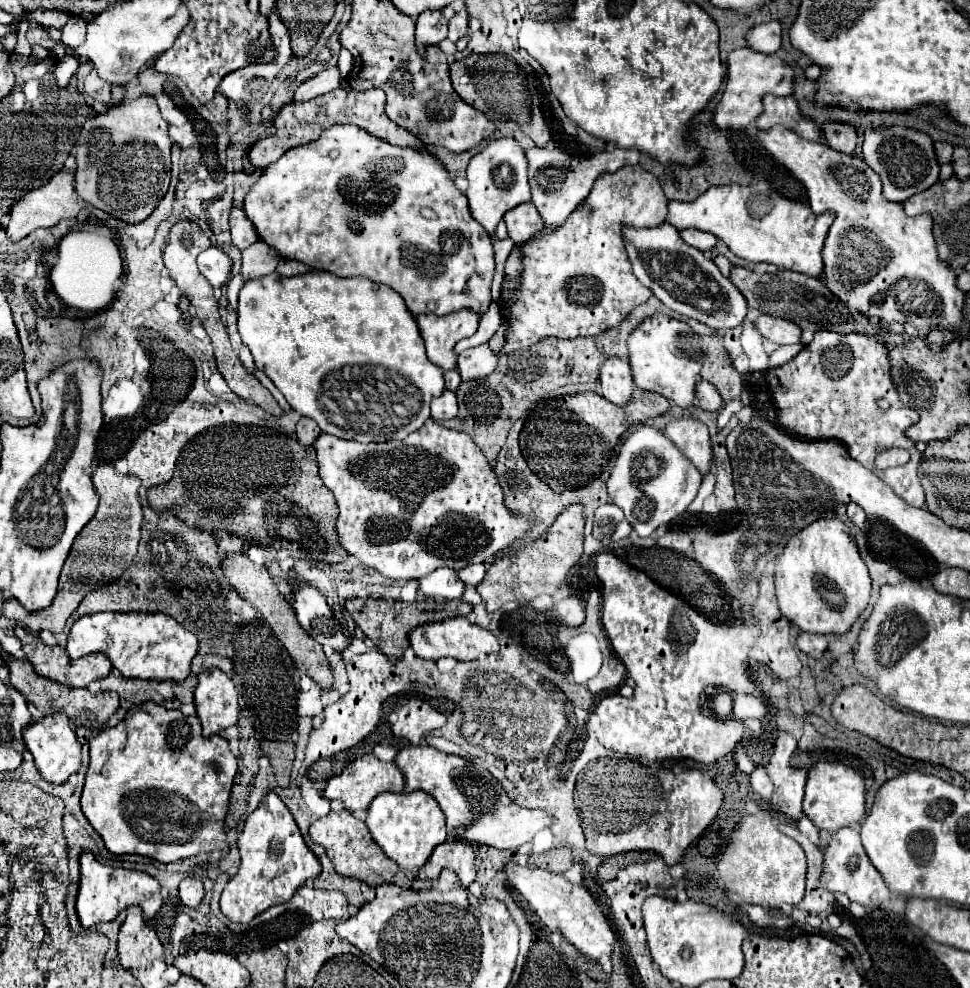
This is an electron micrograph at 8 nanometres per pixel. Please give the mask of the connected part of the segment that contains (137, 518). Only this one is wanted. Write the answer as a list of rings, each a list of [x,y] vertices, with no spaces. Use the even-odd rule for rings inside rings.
[[[100,464],[92,476],[94,488],[100,496],[96,516],[86,524],[86,528],[78,534],[72,544],[70,556],[62,568],[60,588],[54,604],[42,612],[26,612],[18,600],[10,598],[4,602],[4,616],[16,620],[24,628],[32,632],[50,630],[58,634],[64,630],[68,616],[78,608],[82,598],[92,590],[96,582],[110,580],[110,568],[122,572],[136,554],[136,546],[140,540],[140,524],[142,524],[142,508],[138,504],[138,488],[140,480],[134,476],[118,476],[112,464]]]

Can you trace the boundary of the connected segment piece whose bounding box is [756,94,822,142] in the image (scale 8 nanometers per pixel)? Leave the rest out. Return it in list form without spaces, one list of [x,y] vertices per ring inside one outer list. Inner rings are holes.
[[[766,94],[766,96],[762,96],[762,104],[764,104],[762,116],[758,116],[758,120],[756,120],[760,130],[766,130],[766,128],[770,128],[774,124],[786,124],[786,128],[790,128],[798,136],[820,142],[822,134],[820,134],[816,122],[800,116],[798,102],[796,102],[794,96],[774,98],[774,96]]]

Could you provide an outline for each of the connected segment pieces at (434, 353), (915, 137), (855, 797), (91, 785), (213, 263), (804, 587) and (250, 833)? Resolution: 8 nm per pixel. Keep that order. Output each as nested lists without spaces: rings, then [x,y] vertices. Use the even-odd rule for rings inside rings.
[[[470,310],[454,312],[450,316],[416,316],[420,334],[426,342],[428,358],[444,372],[456,368],[454,346],[478,330],[480,316]]]
[[[868,128],[864,134],[862,154],[864,162],[880,176],[882,196],[890,202],[904,202],[910,196],[924,192],[938,182],[940,164],[936,162],[932,140],[924,132],[908,128]]]
[[[818,762],[808,772],[806,796],[804,796],[804,814],[820,828],[828,832],[836,832],[844,826],[852,826],[862,822],[866,812],[864,800],[864,780],[850,766],[838,762]]]
[[[146,702],[146,704],[140,704],[138,708],[130,708],[126,718],[118,726],[104,730],[90,740],[90,768],[88,768],[86,784],[82,790],[82,812],[88,818],[88,822],[94,826],[94,830],[100,834],[100,838],[104,840],[104,846],[112,854],[140,854],[146,858],[154,858],[158,862],[176,862],[180,858],[190,858],[190,856],[200,854],[200,852],[216,852],[216,850],[228,852],[224,818],[228,812],[228,796],[230,796],[230,788],[232,788],[236,770],[238,770],[238,760],[230,752],[228,740],[218,736],[218,734],[204,740],[204,736],[200,732],[198,716],[184,716],[180,710],[168,710],[160,704]]]
[[[210,246],[198,256],[198,270],[200,274],[214,286],[220,288],[226,284],[230,270],[232,270],[232,260],[226,252],[222,252],[216,246]]]
[[[822,518],[814,524],[806,526],[798,534],[794,534],[782,556],[778,556],[776,568],[776,592],[778,592],[778,604],[782,614],[800,630],[810,634],[846,634],[852,630],[854,622],[860,618],[864,608],[870,602],[870,576],[868,568],[862,562],[858,548],[848,534],[848,526],[840,522],[838,518]]]
[[[268,792],[268,796],[262,800],[260,808],[254,810],[248,816],[248,820],[244,824],[244,830],[238,836],[238,850],[240,850],[240,858],[242,858],[240,870],[226,884],[226,888],[222,892],[222,898],[220,898],[220,910],[222,910],[222,914],[228,920],[232,920],[234,924],[248,924],[252,918],[256,918],[258,914],[262,914],[270,906],[288,902],[302,884],[306,884],[308,880],[314,880],[318,876],[318,858],[304,844],[302,834],[300,834],[294,818],[290,814],[290,810],[286,808],[286,804],[274,792]]]

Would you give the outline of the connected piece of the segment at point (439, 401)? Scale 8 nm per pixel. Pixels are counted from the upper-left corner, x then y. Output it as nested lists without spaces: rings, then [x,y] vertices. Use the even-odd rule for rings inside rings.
[[[444,390],[442,396],[434,398],[432,400],[432,406],[430,406],[430,414],[434,420],[450,420],[456,416],[456,396],[450,392],[450,390]]]

